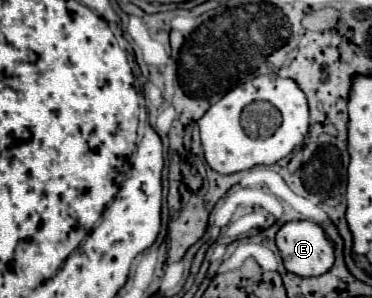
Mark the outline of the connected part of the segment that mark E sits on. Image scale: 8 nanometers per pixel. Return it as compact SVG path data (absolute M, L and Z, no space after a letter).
M312 221L284 223L276 235L284 267L302 277L322 275L334 265L334 243Z

